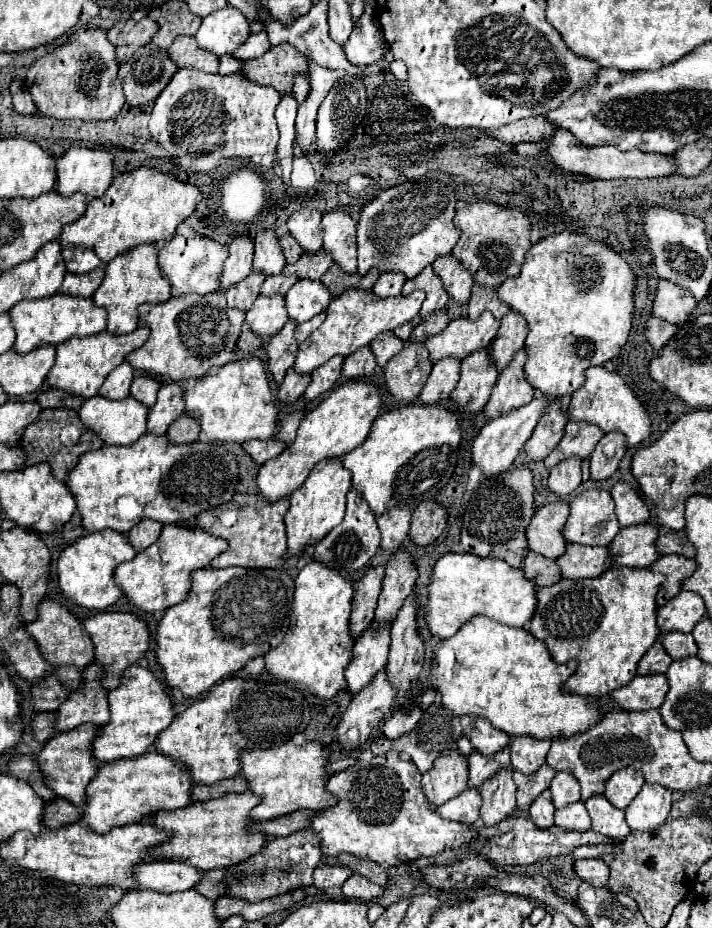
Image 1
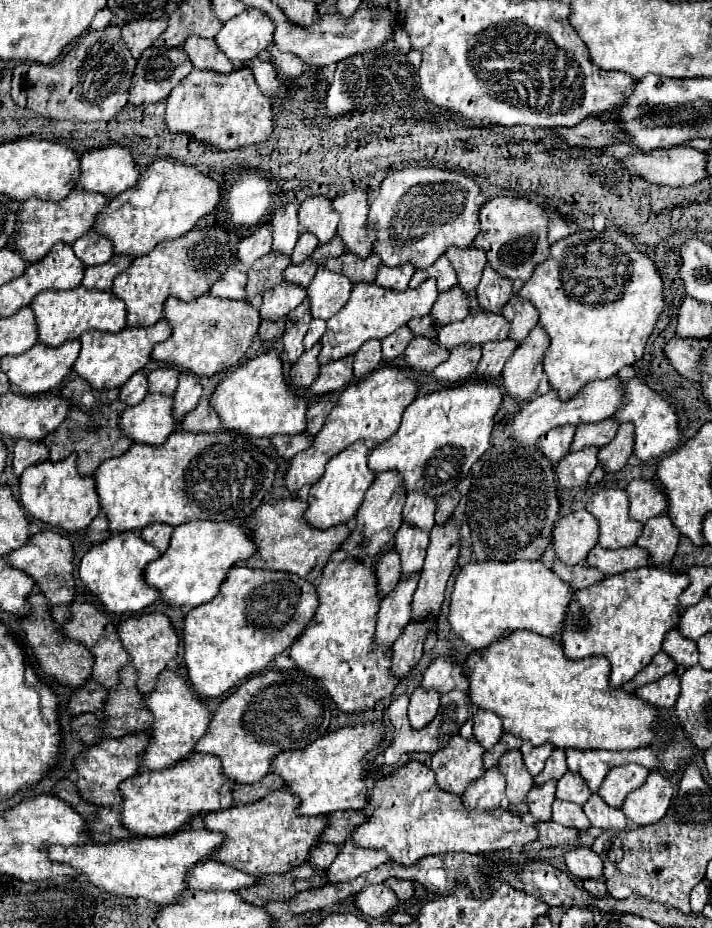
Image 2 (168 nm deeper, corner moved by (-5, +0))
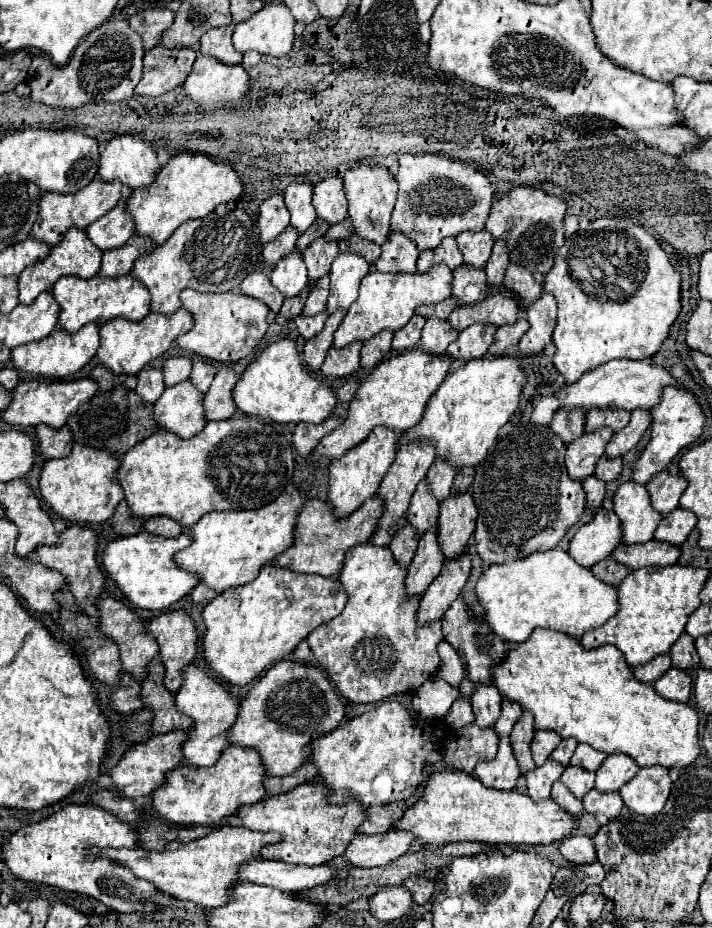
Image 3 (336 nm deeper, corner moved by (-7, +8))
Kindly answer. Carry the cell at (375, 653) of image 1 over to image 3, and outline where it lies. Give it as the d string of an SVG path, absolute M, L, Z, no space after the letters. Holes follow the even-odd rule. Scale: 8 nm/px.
M435 526L419 538L415 558L407 568L405 596L421 598L423 592L429 588L429 584L439 576L441 568L443 568L443 554L437 544L437 526Z

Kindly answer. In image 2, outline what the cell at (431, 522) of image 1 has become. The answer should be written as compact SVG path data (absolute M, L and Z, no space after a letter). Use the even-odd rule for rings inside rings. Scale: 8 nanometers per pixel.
M447 492L445 496L441 496L439 498L439 508L437 508L437 516L435 516L435 524L443 524L445 520L449 520L449 516L453 514L453 510L457 508L457 504L459 504L459 500L451 494L451 492Z

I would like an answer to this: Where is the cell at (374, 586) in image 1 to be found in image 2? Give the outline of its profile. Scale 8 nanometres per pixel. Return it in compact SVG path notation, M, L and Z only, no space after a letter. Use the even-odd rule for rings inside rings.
M395 548L383 554L381 562L377 564L377 582L379 582L379 596L387 596L401 578L401 558Z

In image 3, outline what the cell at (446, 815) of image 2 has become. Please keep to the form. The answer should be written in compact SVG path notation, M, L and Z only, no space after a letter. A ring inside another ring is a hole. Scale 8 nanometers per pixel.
M431 772L421 798L405 808L401 820L393 824L395 830L405 830L423 846L443 846L449 842L481 842L481 844L551 844L571 834L573 818L551 798L533 802L527 794L515 790L503 792L483 786L477 778L465 772Z

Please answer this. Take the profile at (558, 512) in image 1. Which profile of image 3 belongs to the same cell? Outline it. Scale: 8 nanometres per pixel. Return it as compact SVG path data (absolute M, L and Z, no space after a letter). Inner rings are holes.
M601 508L587 524L581 524L569 542L569 556L581 566L593 566L607 558L621 542L619 518L611 510Z

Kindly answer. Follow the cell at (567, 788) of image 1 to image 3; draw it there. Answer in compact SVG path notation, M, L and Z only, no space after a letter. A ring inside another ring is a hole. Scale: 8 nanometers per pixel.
M567 766L561 774L561 782L577 796L583 798L595 784L595 772L589 772L579 766Z

